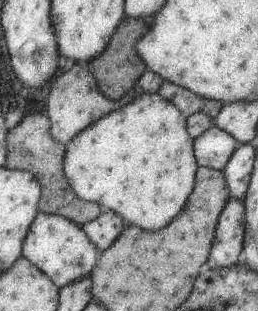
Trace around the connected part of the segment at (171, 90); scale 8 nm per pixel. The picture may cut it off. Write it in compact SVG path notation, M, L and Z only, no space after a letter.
M163 80L157 93L173 103L185 118L198 112L206 114L209 118L215 118L223 105L219 101L203 98L186 88L165 80Z

